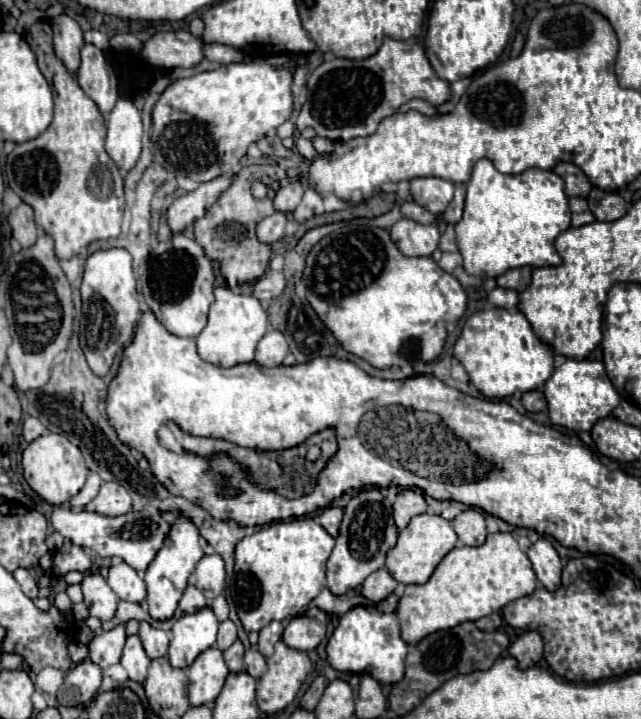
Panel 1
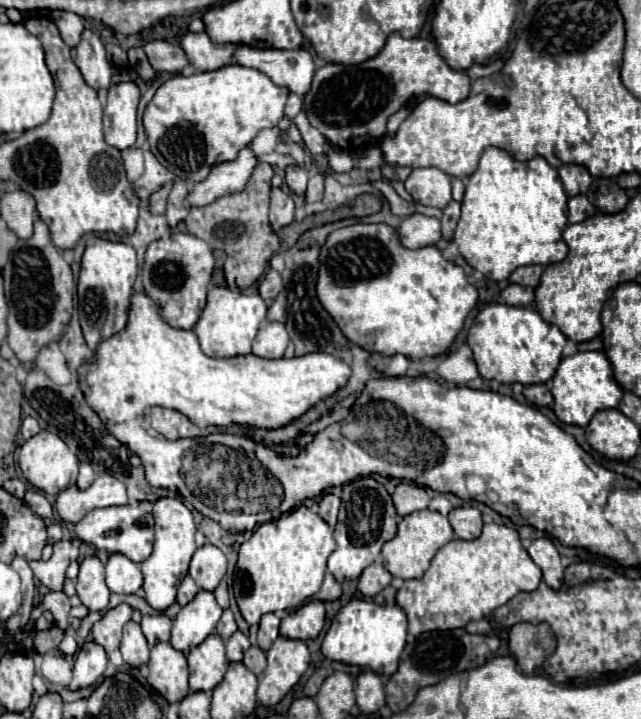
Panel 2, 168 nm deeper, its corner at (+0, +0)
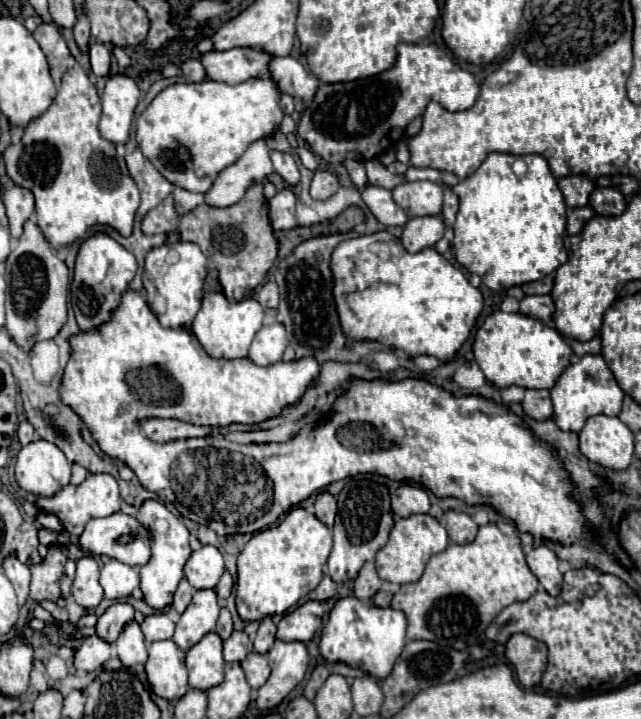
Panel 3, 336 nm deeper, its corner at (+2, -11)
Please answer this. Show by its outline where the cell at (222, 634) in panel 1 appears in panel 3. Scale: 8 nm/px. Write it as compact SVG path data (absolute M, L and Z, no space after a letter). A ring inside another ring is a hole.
M222 607L220 611L220 619L218 619L218 625L214 629L222 639L228 639L230 633L232 633L232 617L230 617L230 611L226 607Z

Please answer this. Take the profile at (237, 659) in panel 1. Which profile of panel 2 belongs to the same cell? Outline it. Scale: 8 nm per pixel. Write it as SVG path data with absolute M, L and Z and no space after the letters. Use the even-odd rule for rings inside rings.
M234 632L226 642L226 658L228 662L242 662L244 652L250 648L250 640L242 632Z

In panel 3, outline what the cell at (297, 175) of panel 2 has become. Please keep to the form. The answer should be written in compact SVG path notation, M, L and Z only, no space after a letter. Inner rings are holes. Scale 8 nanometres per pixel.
M272 151L272 163L274 163L274 171L278 175L282 175L286 179L286 183L296 185L300 179L298 173L298 165L292 157L292 153L282 153L282 151Z

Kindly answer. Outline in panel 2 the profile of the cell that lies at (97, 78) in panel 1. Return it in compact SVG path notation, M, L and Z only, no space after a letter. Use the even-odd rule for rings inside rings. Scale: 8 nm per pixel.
M84 30L82 40L76 46L76 66L90 88L108 90L112 86L112 68L106 60L104 42L92 30Z

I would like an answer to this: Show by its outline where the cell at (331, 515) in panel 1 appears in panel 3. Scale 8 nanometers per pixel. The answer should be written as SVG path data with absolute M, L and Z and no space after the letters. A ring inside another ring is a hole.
M322 491L322 493L318 493L314 507L316 507L316 517L322 523L326 523L328 527L332 527L334 517L336 517L336 499L328 491Z

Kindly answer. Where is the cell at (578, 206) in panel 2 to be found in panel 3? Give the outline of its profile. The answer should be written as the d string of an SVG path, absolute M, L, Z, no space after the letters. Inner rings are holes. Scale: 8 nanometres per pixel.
M576 207L568 213L568 235L578 235L584 225L594 217L592 207Z

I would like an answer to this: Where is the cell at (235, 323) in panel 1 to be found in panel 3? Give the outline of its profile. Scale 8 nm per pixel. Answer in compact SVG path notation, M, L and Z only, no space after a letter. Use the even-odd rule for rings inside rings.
M208 293L202 299L202 307L192 323L192 333L198 337L202 347L210 357L216 359L240 359L248 355L250 343L256 331L262 327L264 309L256 299L242 299L242 301L228 301L224 293Z

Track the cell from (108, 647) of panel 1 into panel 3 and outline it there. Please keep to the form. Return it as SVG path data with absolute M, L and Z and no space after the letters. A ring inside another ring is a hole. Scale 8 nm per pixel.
M114 603L110 605L96 623L96 635L112 643L118 639L122 627L134 619L134 607L130 603Z

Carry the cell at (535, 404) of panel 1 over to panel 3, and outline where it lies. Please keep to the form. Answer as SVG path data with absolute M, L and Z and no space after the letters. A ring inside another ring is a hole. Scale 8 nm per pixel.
M528 389L526 397L522 401L524 413L536 421L544 421L552 417L552 401L550 401L550 391L538 391L538 389Z

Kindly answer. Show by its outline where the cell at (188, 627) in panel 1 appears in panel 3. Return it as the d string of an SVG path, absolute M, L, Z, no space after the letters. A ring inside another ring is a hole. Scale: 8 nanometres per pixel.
M198 589L192 597L192 603L176 623L176 633L172 637L174 643L178 643L178 647L184 651L194 643L198 643L208 631L216 627L218 611L220 611L220 605L218 605L216 591Z

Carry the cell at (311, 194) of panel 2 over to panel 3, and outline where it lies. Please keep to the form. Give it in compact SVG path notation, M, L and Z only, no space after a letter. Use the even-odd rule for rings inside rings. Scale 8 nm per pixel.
M316 171L314 179L312 179L312 187L310 187L310 195L314 199L328 199L330 195L334 195L340 187L340 179L336 173L330 171Z

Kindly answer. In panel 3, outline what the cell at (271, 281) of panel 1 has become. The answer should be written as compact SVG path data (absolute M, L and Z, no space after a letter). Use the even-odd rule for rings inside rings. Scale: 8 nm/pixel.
M268 281L256 291L254 297L262 307L278 307L278 285L274 281Z

